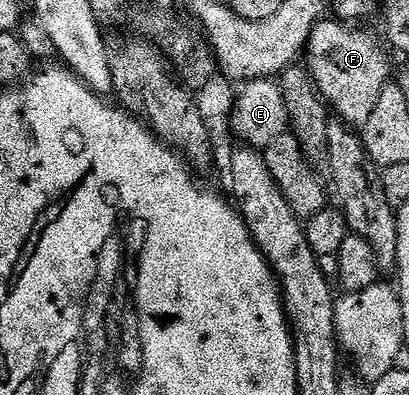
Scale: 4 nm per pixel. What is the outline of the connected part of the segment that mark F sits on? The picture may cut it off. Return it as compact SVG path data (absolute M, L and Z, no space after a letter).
M341 19L330 20L319 21L312 31L304 50L304 65L310 70L311 77L318 85L318 92L328 102L329 108L345 124L361 127L368 123L372 107L376 107L376 99L380 99L380 91L384 91L391 80L391 54L387 46L381 40L378 42L368 30L357 29L357 24Z

